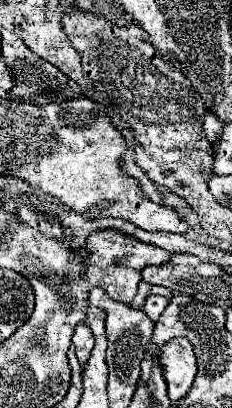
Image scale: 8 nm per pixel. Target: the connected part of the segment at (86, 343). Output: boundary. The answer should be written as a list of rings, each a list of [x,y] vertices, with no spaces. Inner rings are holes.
[[[78,325],[76,327],[72,343],[76,345],[76,355],[78,355],[78,361],[80,361],[82,369],[84,369],[86,361],[90,359],[90,351],[94,347],[94,337],[92,337],[92,331],[88,329],[88,325]]]

